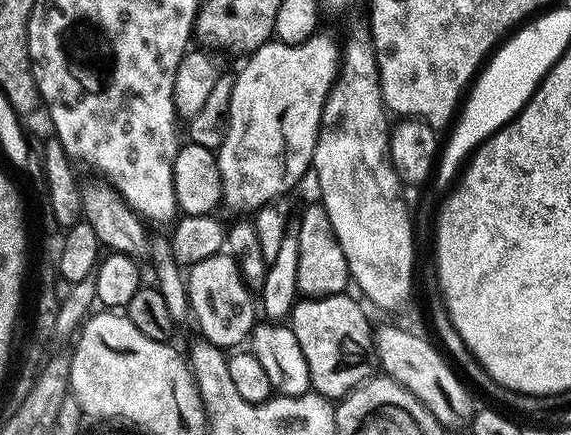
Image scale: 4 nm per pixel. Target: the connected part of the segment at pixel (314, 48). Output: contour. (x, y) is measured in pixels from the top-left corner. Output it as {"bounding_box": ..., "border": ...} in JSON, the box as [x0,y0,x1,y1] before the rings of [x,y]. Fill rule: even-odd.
{"bounding_box":[217,33,341,213],"border":[[[317,33],[297,45],[278,41],[266,43],[246,56],[244,63],[247,64],[237,71],[233,97],[229,101],[227,135],[217,148],[224,208],[254,213],[261,207],[274,204],[278,195],[293,190],[299,178],[312,170],[321,113],[341,66],[340,44],[323,34]]]}

